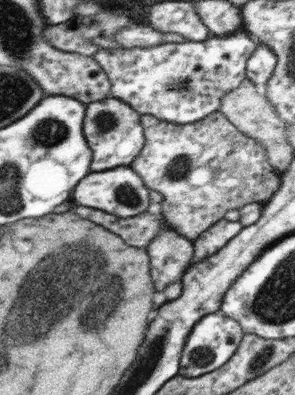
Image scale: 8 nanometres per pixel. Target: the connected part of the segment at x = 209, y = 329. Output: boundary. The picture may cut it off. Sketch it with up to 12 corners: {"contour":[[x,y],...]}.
{"contour":[[203,316],[185,344],[178,375],[219,369],[245,330],[235,318]]}

